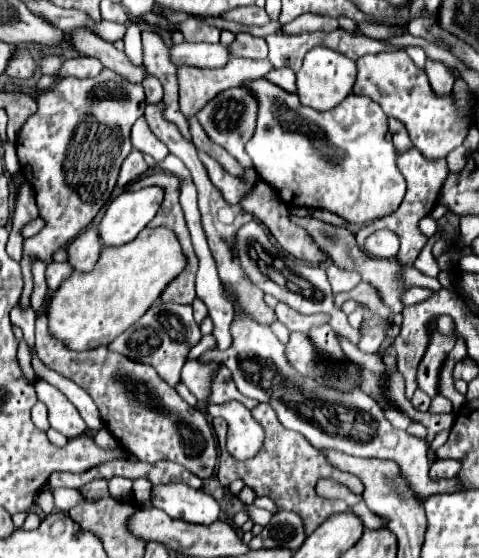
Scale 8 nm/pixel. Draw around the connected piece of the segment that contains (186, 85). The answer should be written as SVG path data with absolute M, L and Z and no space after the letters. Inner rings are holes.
M230 59L220 69L196 69L196 67L180 67L178 69L178 81L180 81L180 113L190 119L196 117L200 107L208 103L208 99L214 99L220 91L226 91L230 87L242 87L248 81L264 77L272 69L272 63L268 59L254 61L254 59Z

